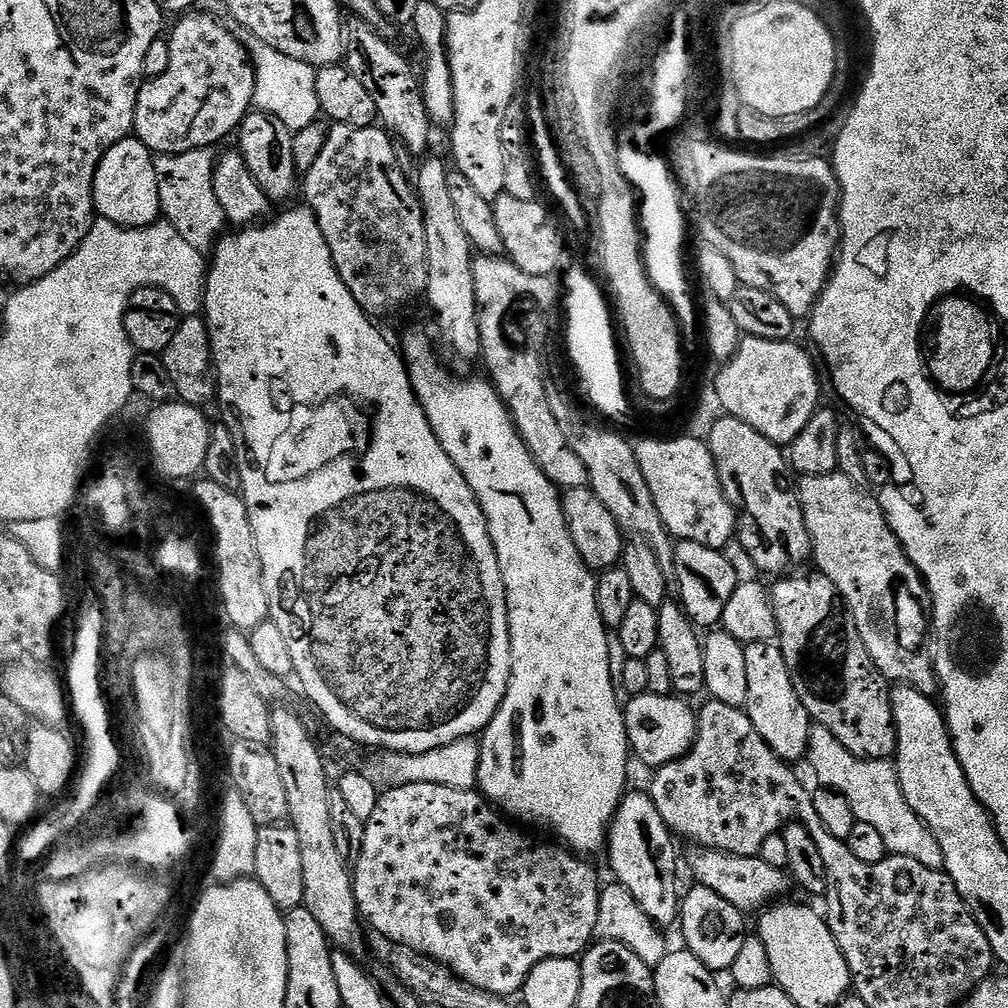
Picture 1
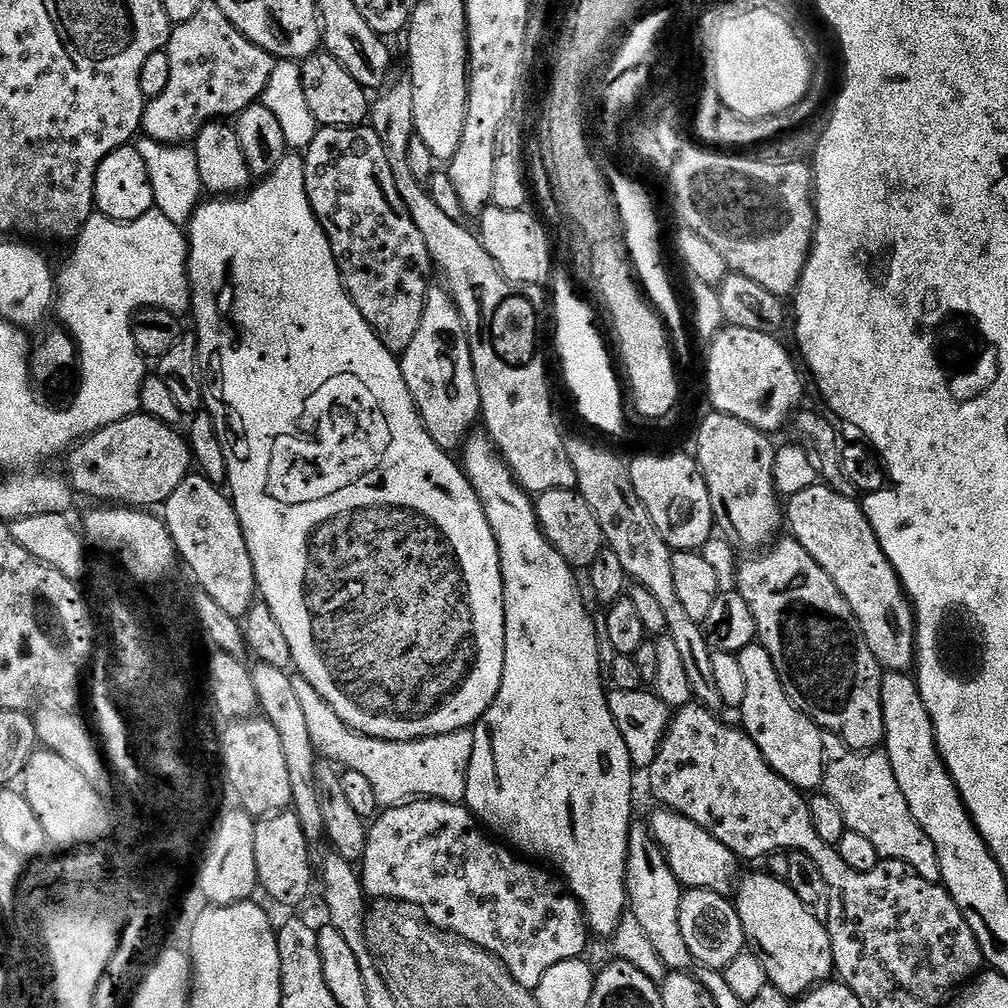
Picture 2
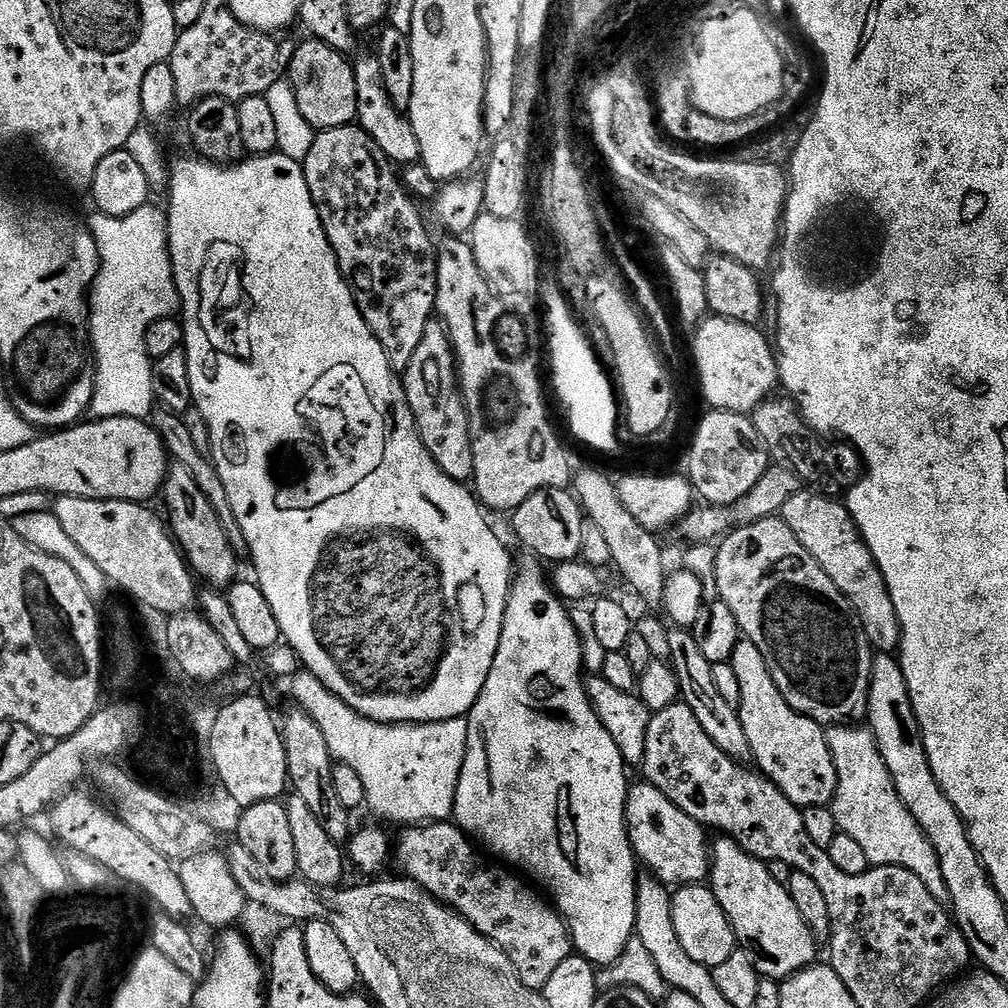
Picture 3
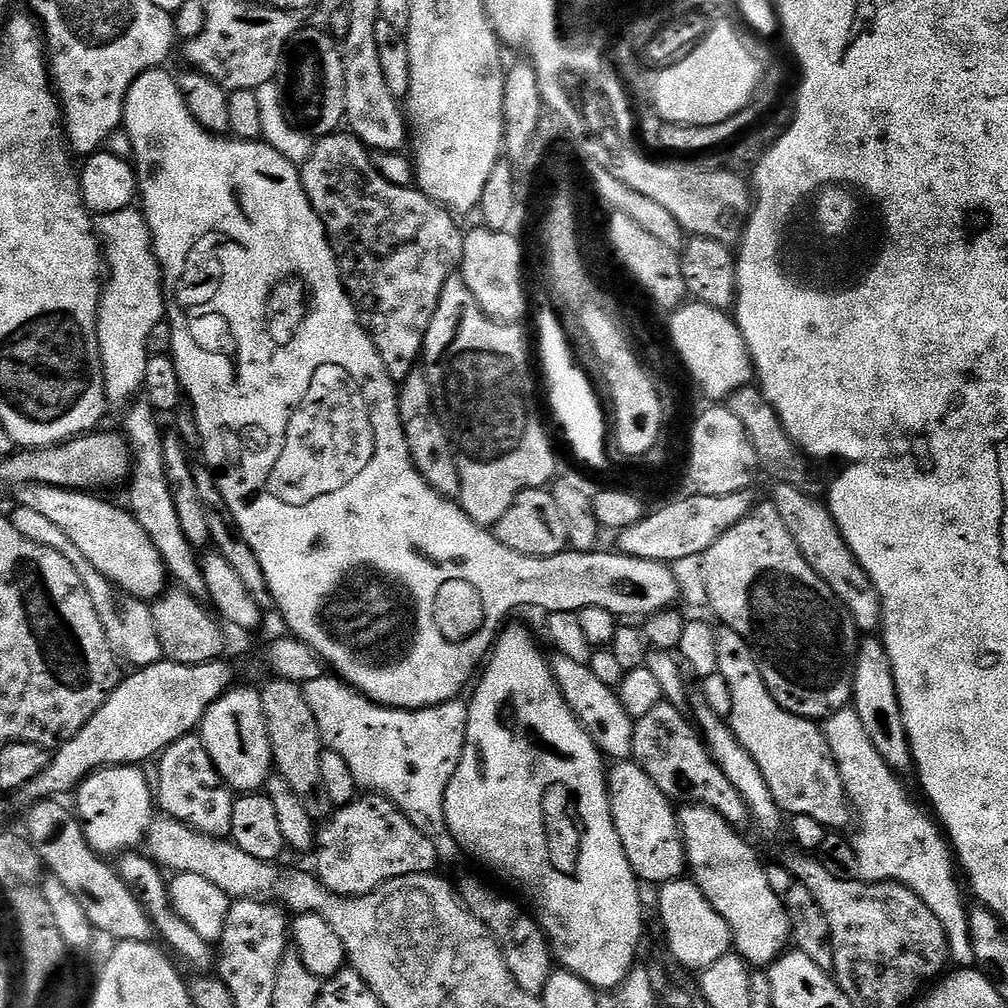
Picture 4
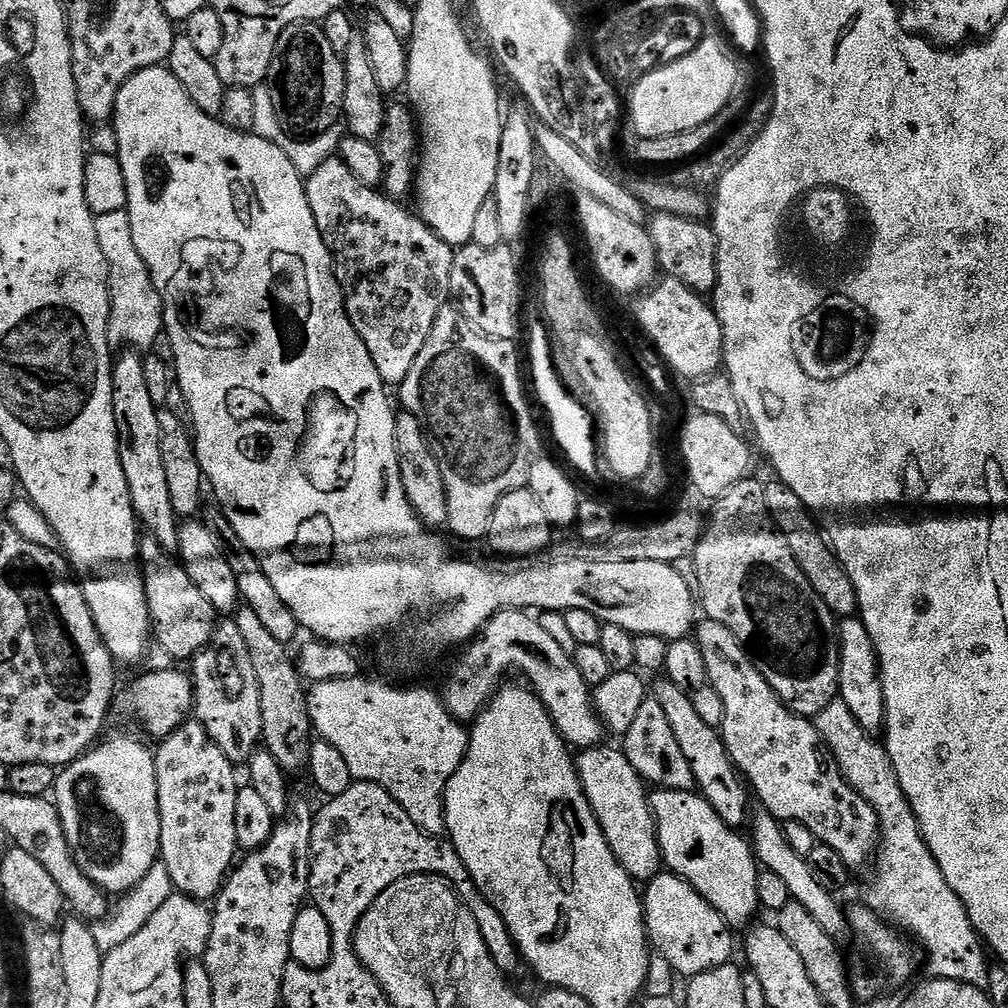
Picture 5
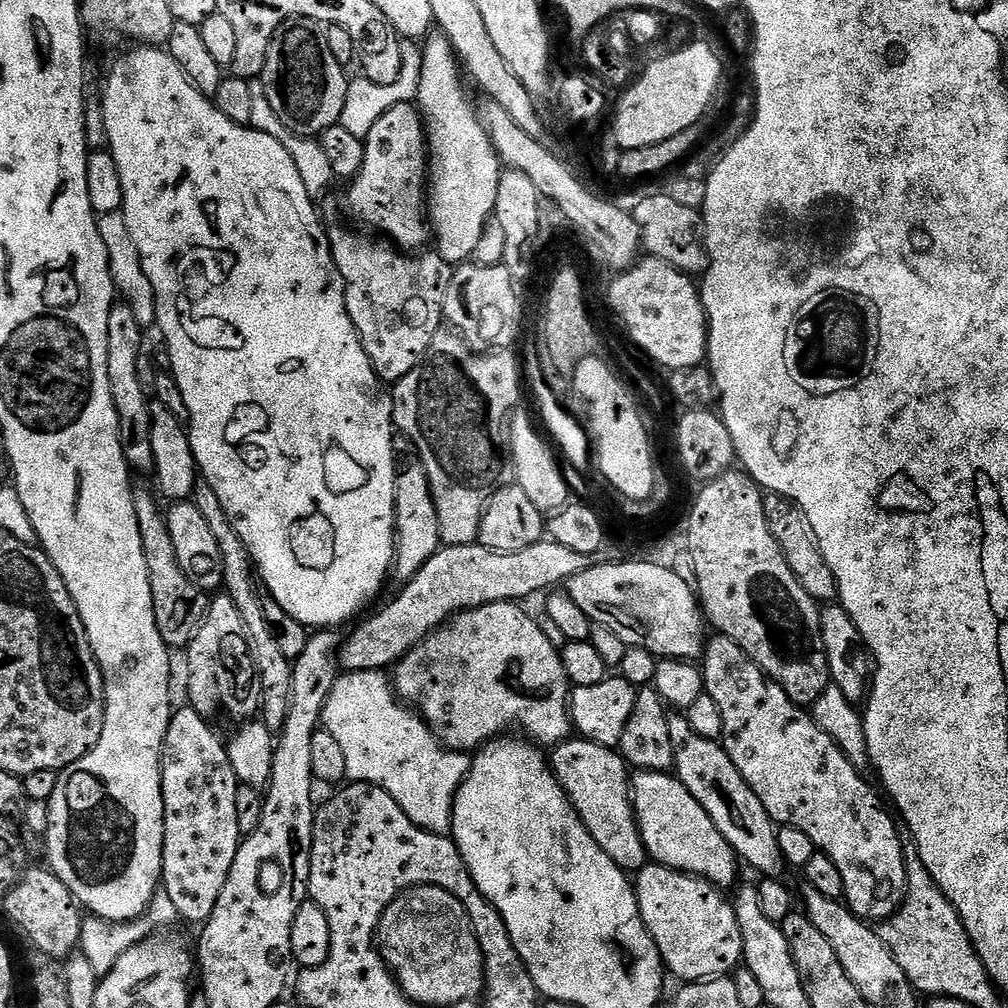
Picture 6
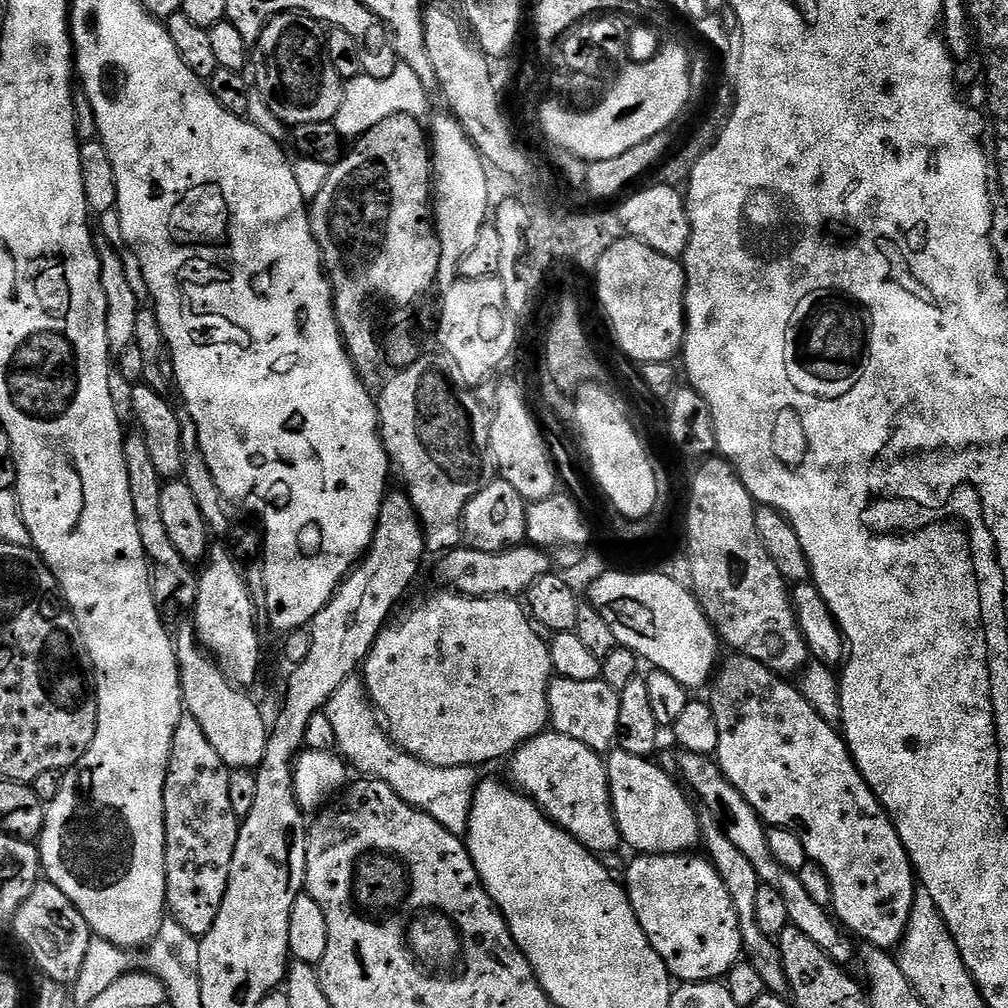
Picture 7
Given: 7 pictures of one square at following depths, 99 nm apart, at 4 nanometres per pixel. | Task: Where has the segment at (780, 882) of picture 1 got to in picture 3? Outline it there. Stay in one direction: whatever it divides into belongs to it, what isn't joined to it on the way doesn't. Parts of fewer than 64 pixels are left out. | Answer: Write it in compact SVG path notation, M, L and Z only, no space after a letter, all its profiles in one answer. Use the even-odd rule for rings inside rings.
M647 782L633 783L628 790L626 802L626 826L628 840L632 851L636 853L637 861L649 868L651 875L665 886L683 886L686 884L704 884L710 876L710 839L704 825L700 824L686 810L678 810L662 790Z

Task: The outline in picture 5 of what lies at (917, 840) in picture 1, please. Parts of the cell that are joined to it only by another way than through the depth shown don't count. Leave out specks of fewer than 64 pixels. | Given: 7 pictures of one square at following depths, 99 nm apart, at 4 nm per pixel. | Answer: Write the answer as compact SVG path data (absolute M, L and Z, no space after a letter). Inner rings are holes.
M837 698L834 702L830 702L826 710L822 710L815 716L814 723L828 751L838 762L838 770L846 778L846 782L857 794L866 798L866 802L870 802L870 806L878 814L880 846L876 849L874 857L876 885L872 888L872 896L876 899L874 901L876 911L897 929L914 937L915 943L919 945L926 957L926 968L932 971L929 973L935 979L961 980L963 984L987 989L989 953L966 914L966 906L960 901L958 894L954 894L954 890L950 888L950 882L946 880L946 874L942 872L942 866L938 866L934 854L930 852L930 846L924 841L922 830L918 826L918 818L906 794L902 792L902 786L898 782L896 771L888 757L888 749L873 733L867 732L862 727L858 718L854 718L850 706L846 706L846 702L842 699Z

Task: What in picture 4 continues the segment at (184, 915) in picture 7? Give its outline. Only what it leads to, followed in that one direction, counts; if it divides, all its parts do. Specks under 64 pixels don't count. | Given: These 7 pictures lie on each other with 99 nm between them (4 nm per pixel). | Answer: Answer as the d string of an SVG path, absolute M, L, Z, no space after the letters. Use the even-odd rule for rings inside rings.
M189 734L178 738L158 757L160 769L154 780L154 800L165 817L182 822L206 836L224 838L231 833L232 801L234 793L218 774L206 746L199 735Z

